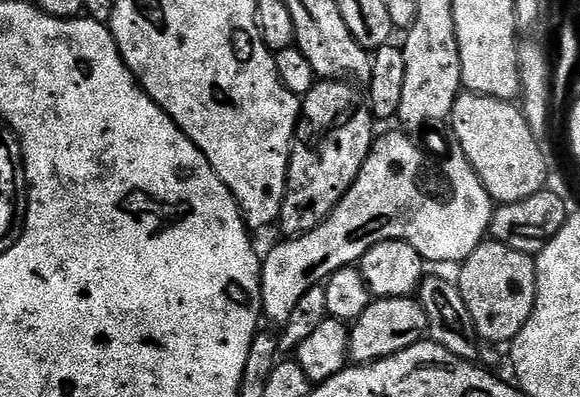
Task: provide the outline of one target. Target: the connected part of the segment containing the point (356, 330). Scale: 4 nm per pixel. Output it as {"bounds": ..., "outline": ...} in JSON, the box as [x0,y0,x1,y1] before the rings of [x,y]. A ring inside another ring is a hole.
{"bounds":[349,296,429,365],"outline":[[[384,296],[371,299],[370,304],[362,314],[353,321],[350,328],[350,354],[349,359],[355,365],[373,364],[375,360],[383,360],[395,356],[400,350],[419,343],[427,335],[429,320],[418,298],[414,296]]]}

